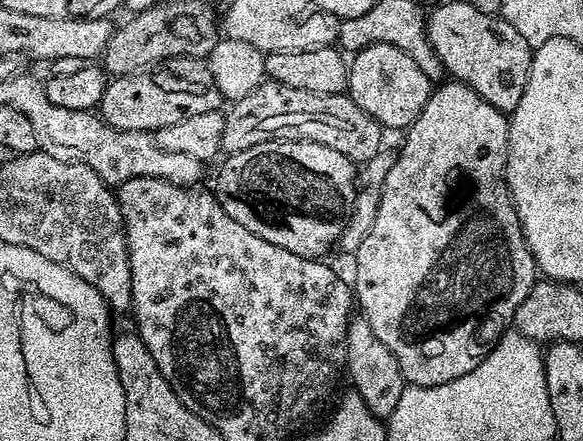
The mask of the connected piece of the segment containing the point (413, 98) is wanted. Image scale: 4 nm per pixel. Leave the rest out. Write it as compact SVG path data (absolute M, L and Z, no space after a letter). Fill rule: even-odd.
M371 44L352 55L349 62L349 99L359 104L359 108L363 108L363 112L367 112L367 116L374 118L386 131L401 132L408 128L419 112L425 110L434 89L427 72L423 72L407 52L395 48L395 44Z

